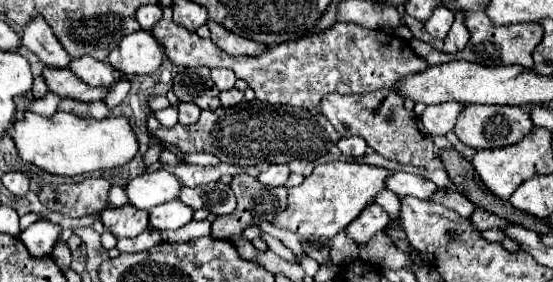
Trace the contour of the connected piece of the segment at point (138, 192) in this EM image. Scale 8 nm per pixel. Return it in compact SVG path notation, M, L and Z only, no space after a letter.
M162 170L142 174L124 186L128 204L132 204L138 210L150 210L162 202L174 200L180 188L182 184L176 180L176 176Z

